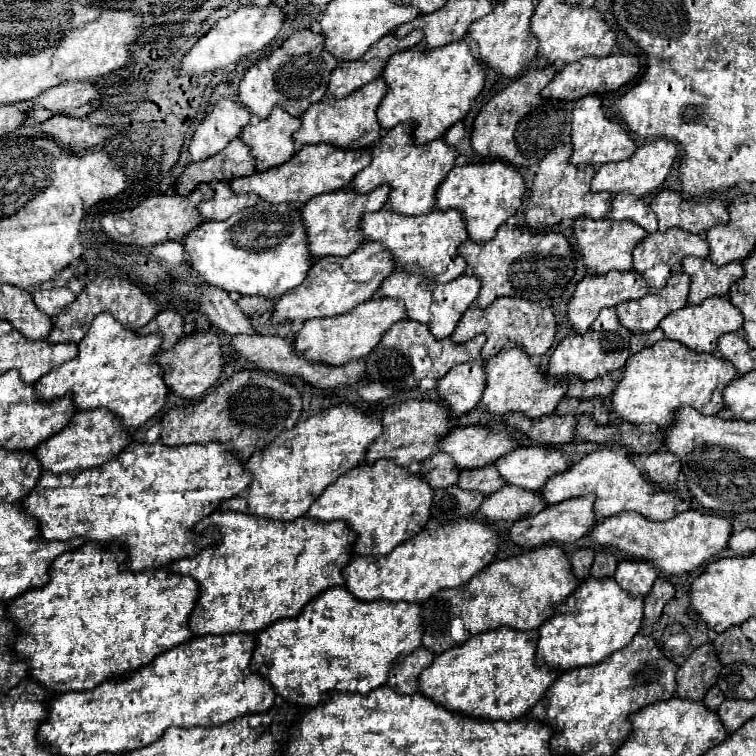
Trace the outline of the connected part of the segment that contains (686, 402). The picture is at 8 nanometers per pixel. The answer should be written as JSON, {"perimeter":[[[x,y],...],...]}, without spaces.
{"perimeter":[[[663,338],[627,358],[617,388],[611,392],[611,412],[627,422],[655,426],[669,424],[679,406],[693,406],[701,414],[717,414],[723,410],[721,388],[733,378],[737,378],[735,368],[721,356],[697,354],[681,342]]]}

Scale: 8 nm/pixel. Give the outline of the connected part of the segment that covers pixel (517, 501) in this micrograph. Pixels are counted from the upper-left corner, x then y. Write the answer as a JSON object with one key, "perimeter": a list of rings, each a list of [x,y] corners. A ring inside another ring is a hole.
{"perimeter":[[[505,484],[493,494],[487,494],[479,506],[479,514],[489,522],[515,522],[533,516],[545,508],[537,492],[525,492]]]}

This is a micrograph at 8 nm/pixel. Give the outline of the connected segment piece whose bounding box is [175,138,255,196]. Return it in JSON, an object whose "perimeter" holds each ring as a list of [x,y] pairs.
{"perimeter":[[[237,138],[237,140],[231,140],[227,148],[223,148],[215,156],[187,164],[175,182],[175,190],[177,194],[185,196],[199,182],[231,180],[239,176],[249,176],[253,172],[255,168],[253,168],[253,158],[249,154],[249,148]]]}

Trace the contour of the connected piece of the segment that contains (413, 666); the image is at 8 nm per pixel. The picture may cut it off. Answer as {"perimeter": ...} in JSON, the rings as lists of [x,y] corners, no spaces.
{"perimeter":[[[425,648],[413,650],[401,662],[397,662],[387,678],[387,686],[391,686],[397,694],[413,694],[417,692],[417,676],[423,668],[433,662],[433,654]]]}

